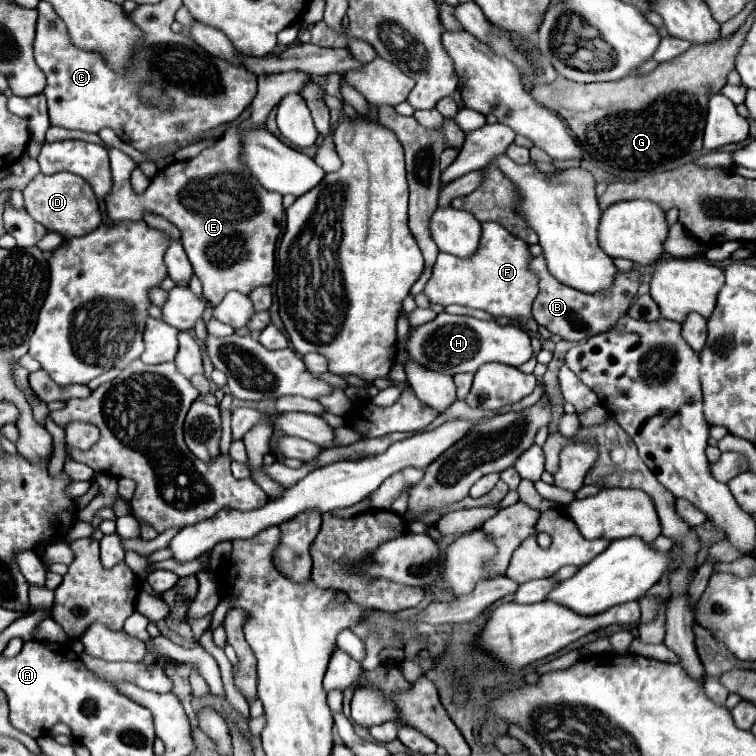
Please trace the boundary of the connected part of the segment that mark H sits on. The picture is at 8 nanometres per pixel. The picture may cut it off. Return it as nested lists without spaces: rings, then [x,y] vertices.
[[[440,312],[432,322],[414,328],[408,336],[408,354],[422,366],[444,374],[476,372],[482,364],[500,362],[508,366],[520,366],[534,356],[534,348],[528,342],[528,334],[516,326],[498,326],[496,322],[482,322],[472,316],[452,316]]]

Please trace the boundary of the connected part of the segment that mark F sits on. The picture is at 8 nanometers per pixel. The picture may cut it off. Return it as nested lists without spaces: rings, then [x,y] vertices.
[[[484,222],[482,238],[474,256],[456,258],[452,254],[438,254],[432,276],[424,286],[424,294],[432,304],[460,304],[468,308],[478,308],[496,318],[506,316],[508,320],[518,322],[530,332],[536,332],[538,324],[532,318],[532,302],[538,294],[540,278],[536,272],[530,272],[530,260],[532,254],[526,242],[512,236],[496,222]]]

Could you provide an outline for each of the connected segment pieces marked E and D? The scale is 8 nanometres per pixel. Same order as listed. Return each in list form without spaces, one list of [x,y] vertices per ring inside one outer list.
[[[300,70],[258,76],[258,94],[250,104],[252,116],[248,120],[230,126],[212,148],[206,148],[196,158],[160,168],[158,174],[150,178],[150,188],[140,196],[132,196],[126,204],[120,204],[122,208],[118,208],[118,204],[106,204],[106,212],[112,220],[140,220],[142,212],[150,210],[176,224],[182,232],[184,250],[194,274],[202,282],[204,298],[212,304],[220,304],[232,290],[248,294],[252,288],[272,284],[274,280],[274,252],[284,216],[282,196],[262,188],[240,160],[242,130],[264,126],[270,110],[286,94],[298,94],[308,84],[308,78],[310,76]]]
[[[58,172],[52,176],[38,174],[36,178],[30,180],[30,184],[22,192],[24,192],[24,208],[28,210],[28,214],[36,222],[40,222],[46,230],[54,230],[64,238],[84,236],[102,222],[98,198],[92,186],[88,186],[84,178],[72,172]]]

